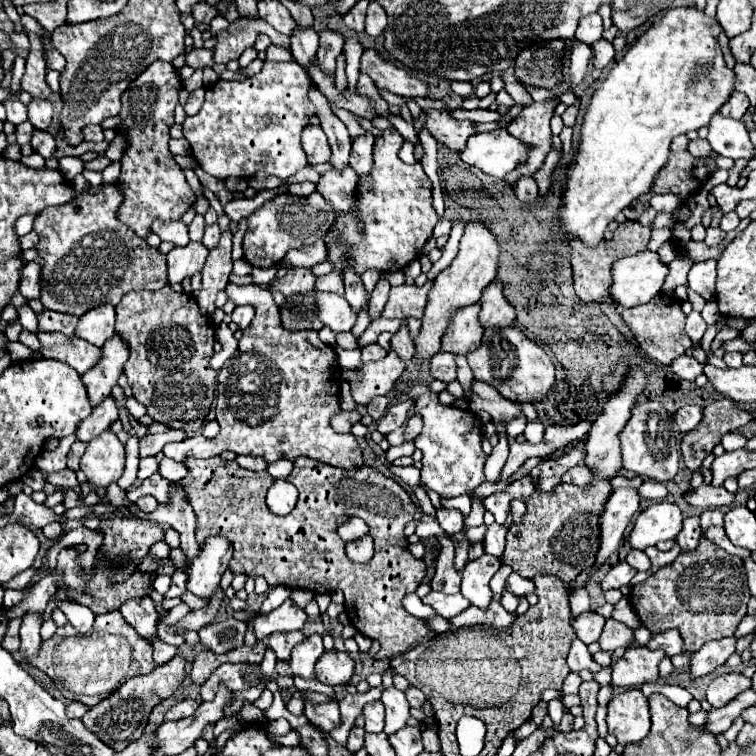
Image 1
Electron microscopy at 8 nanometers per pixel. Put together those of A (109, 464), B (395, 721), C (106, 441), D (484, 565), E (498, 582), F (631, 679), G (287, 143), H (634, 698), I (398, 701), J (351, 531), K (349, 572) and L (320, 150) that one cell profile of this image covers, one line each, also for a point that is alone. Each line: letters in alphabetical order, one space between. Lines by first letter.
A C
B I
D
E
F
G
H
J
K
L

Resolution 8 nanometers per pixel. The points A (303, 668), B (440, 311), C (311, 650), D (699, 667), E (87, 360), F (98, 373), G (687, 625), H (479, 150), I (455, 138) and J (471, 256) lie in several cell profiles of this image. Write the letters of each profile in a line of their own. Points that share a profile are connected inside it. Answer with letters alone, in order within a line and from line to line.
A C
B J
D
E
F
G
H
I

